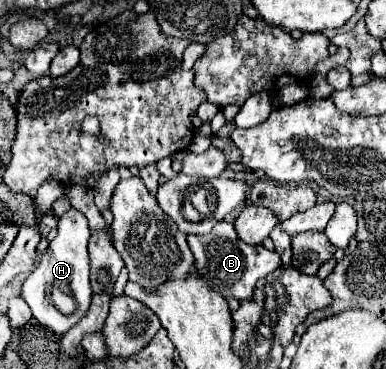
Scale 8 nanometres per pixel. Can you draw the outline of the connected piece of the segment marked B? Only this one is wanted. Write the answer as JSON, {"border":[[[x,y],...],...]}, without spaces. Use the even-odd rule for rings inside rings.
{"border":[[[221,220],[213,232],[211,238],[199,238],[199,236],[187,236],[189,248],[193,252],[195,258],[195,274],[203,280],[207,280],[207,284],[217,290],[221,296],[225,298],[235,298],[235,300],[247,300],[253,294],[255,282],[267,274],[271,274],[275,268],[281,266],[281,258],[279,254],[275,254],[273,250],[267,250],[265,246],[251,246],[247,242],[243,242],[237,232],[235,226],[231,222]],[[217,240],[215,248],[211,250],[209,242]],[[221,240],[223,242],[221,242]]]}

